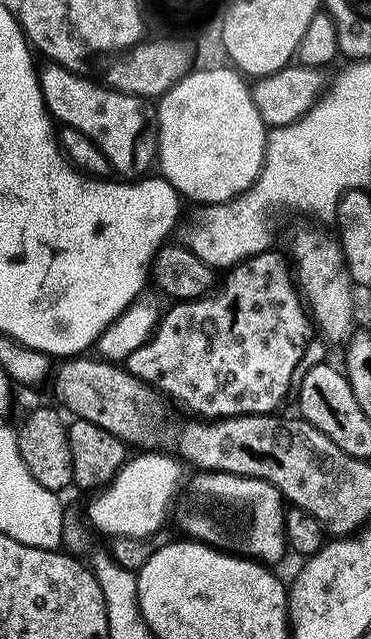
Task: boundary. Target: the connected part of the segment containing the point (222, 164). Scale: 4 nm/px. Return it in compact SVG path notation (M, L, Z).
M224 66L213 67L210 71L190 71L174 83L166 95L161 96L155 107L160 174L177 190L178 195L186 200L194 199L200 205L225 203L246 191L257 180L265 160L267 128L259 117L259 109L255 109L250 84L232 66Z

